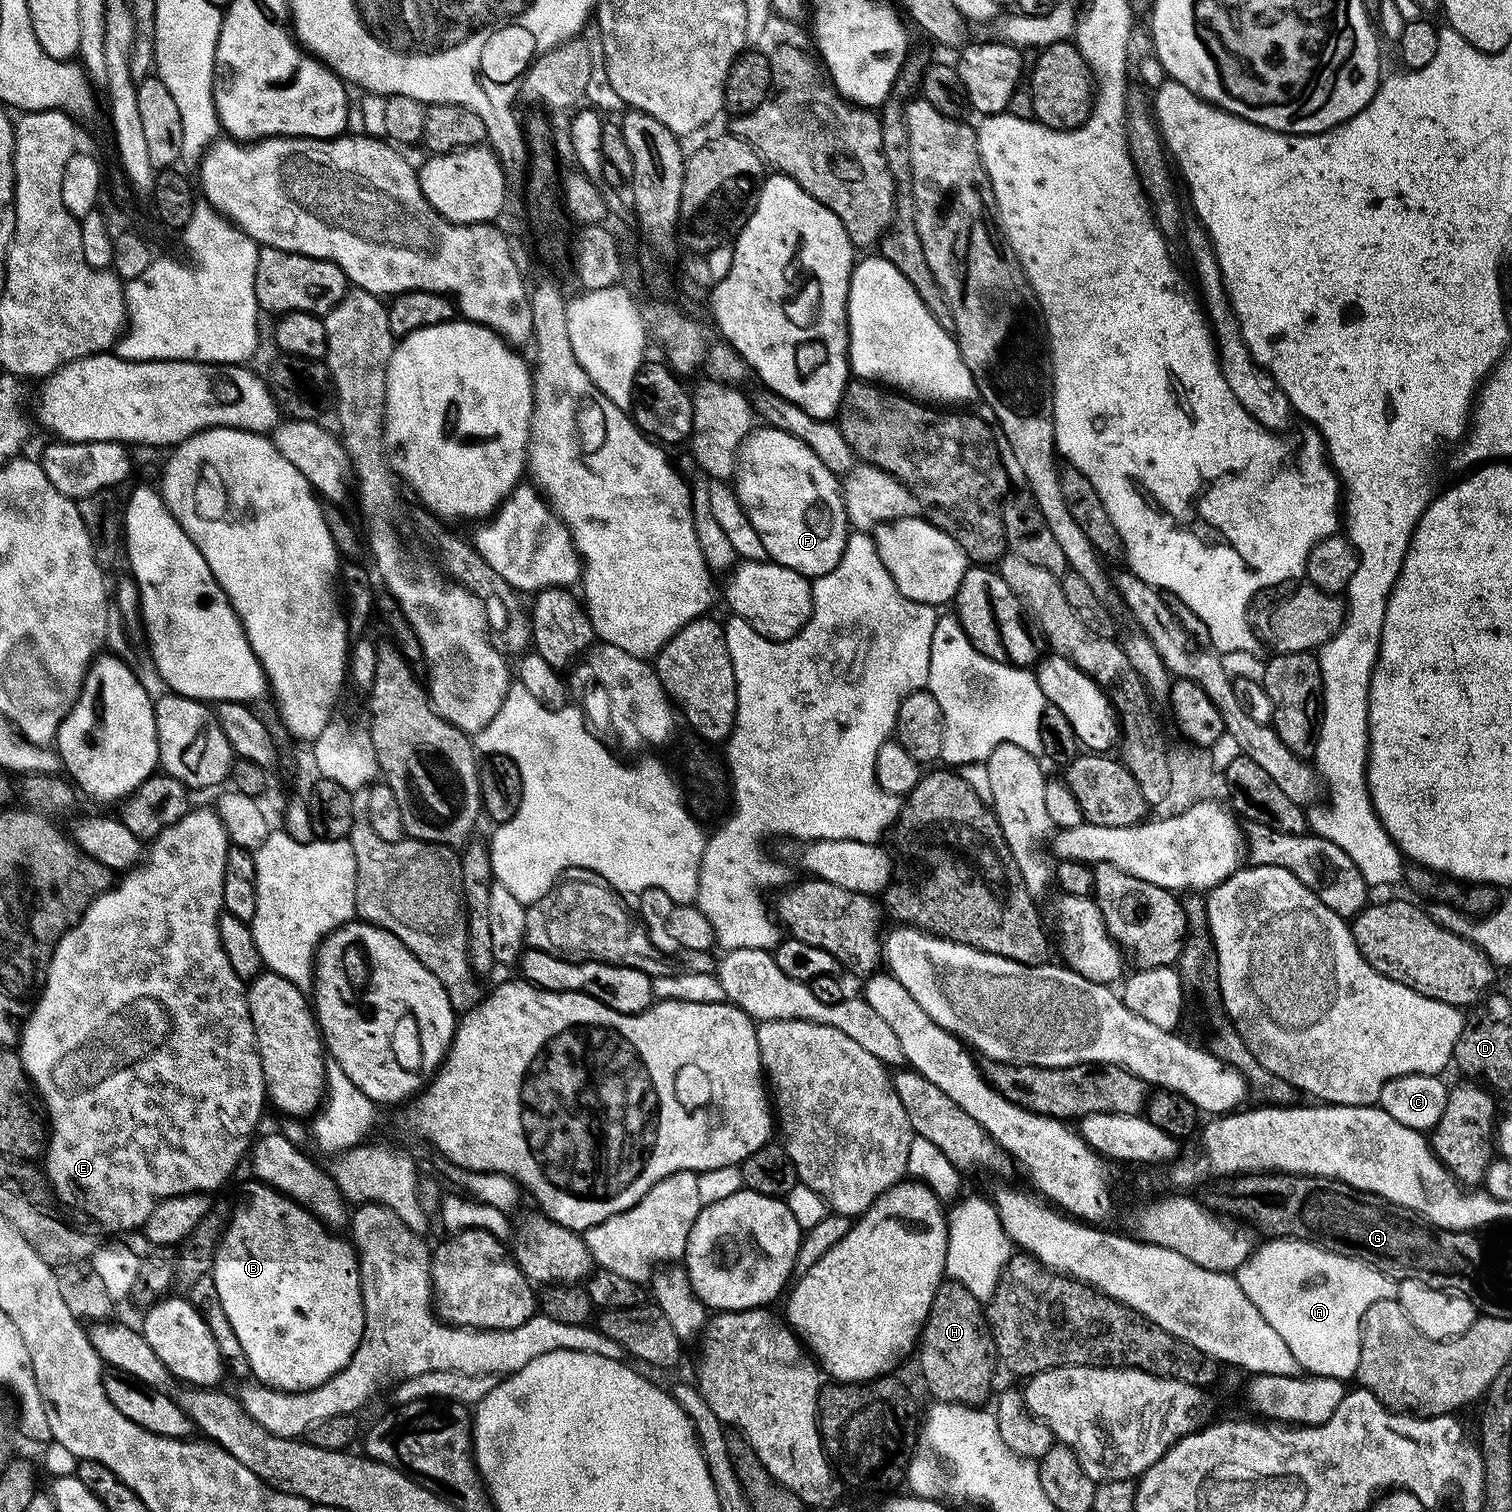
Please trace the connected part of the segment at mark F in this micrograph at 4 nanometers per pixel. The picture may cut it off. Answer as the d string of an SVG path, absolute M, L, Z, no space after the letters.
M753 427L739 448L734 491L746 510L746 518L750 518L754 530L758 530L758 538L762 538L762 546L766 546L768 551L768 560L798 571L804 577L830 574L830 570L834 570L842 558L850 535L850 525L841 487L838 476L822 464L822 459L809 445L778 428Z

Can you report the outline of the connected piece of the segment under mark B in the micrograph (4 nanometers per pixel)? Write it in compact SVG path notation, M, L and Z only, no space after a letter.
M254 1178L240 1192L241 1200L235 1201L232 1210L232 1221L224 1236L219 1237L220 1253L216 1261L211 1261L210 1275L214 1278L214 1286L218 1286L218 1298L222 1302L222 1310L226 1310L226 1318L230 1318L230 1326L234 1326L234 1334L238 1334L238 1342L242 1342L242 1350L246 1350L246 1358L250 1358L252 1376L265 1388L276 1388L280 1392L305 1392L311 1388L322 1386L338 1370L342 1370L350 1362L354 1350L364 1333L364 1307L362 1306L362 1290L360 1289L360 1258L355 1248L346 1244L345 1237L328 1228L316 1216L313 1216L301 1204L290 1197L277 1192L268 1184Z

